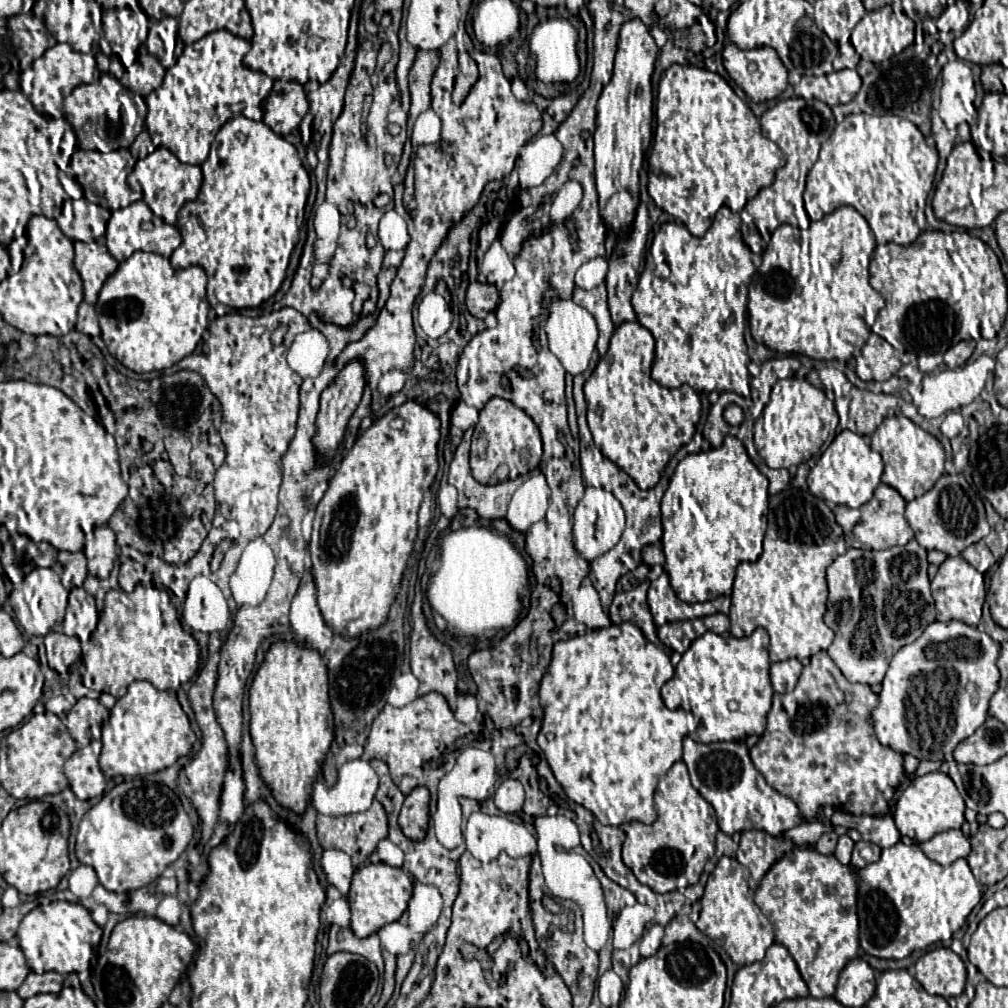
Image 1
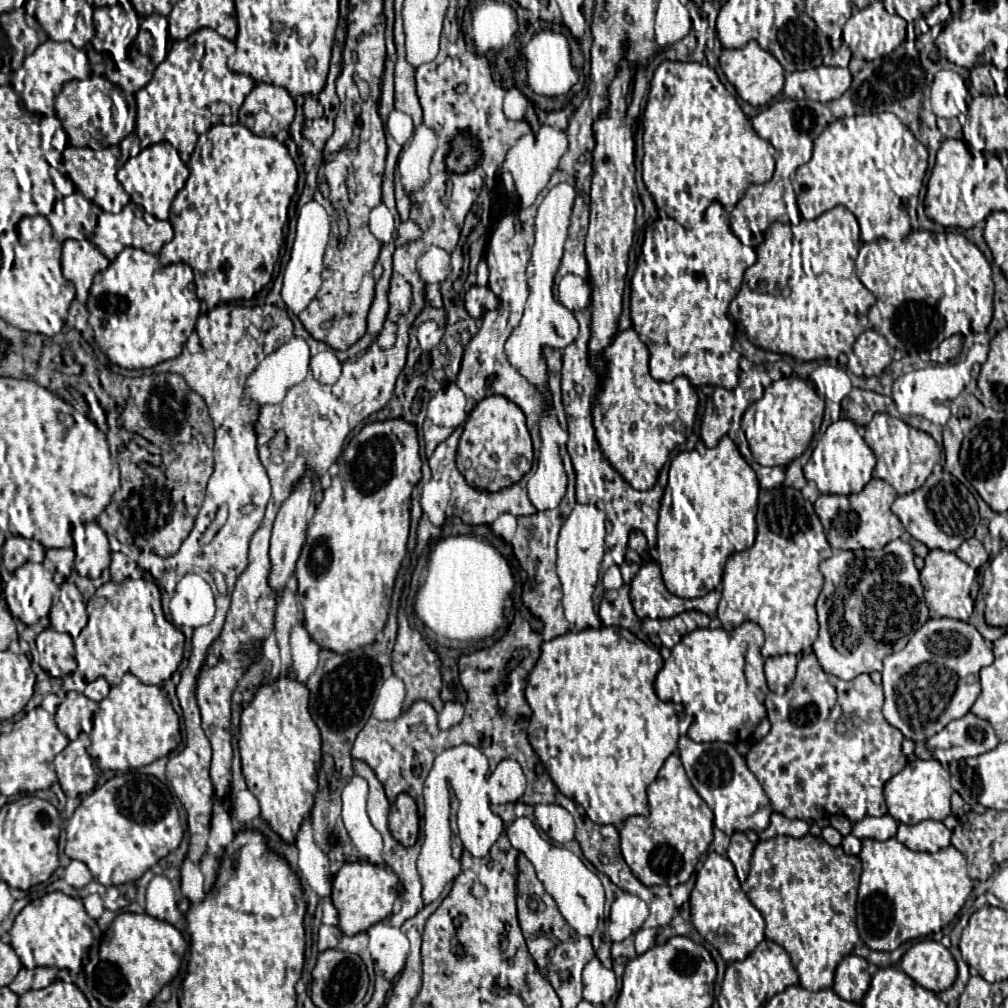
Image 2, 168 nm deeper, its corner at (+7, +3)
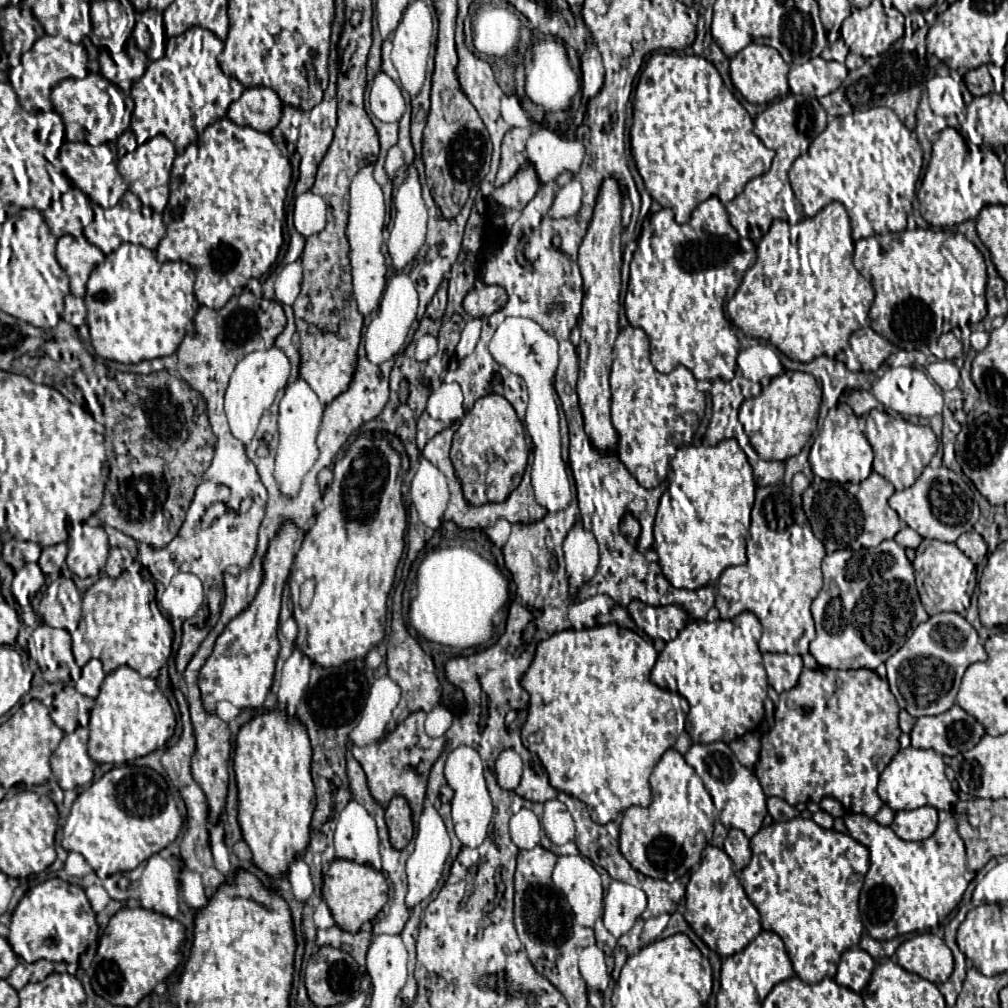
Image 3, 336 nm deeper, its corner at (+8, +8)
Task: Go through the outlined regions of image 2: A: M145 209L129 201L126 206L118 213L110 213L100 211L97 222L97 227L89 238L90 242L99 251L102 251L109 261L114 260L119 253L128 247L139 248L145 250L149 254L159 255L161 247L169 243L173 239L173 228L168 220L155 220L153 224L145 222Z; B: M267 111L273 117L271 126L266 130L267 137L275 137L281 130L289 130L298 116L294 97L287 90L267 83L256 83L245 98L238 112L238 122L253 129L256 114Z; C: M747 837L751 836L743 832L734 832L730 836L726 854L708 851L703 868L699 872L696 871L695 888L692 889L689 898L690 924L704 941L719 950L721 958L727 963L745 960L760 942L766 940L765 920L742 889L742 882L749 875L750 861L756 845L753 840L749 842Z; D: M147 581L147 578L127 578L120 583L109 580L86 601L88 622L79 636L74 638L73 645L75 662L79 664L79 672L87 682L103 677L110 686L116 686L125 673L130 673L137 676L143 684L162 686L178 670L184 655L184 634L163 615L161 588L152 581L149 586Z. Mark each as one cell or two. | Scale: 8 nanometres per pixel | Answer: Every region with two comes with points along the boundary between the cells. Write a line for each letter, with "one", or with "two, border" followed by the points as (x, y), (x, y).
A: one
B: one
C: two, border (726, 851), (726, 857), (731, 862), (736, 871), (736, 877), (741, 883)
D: one

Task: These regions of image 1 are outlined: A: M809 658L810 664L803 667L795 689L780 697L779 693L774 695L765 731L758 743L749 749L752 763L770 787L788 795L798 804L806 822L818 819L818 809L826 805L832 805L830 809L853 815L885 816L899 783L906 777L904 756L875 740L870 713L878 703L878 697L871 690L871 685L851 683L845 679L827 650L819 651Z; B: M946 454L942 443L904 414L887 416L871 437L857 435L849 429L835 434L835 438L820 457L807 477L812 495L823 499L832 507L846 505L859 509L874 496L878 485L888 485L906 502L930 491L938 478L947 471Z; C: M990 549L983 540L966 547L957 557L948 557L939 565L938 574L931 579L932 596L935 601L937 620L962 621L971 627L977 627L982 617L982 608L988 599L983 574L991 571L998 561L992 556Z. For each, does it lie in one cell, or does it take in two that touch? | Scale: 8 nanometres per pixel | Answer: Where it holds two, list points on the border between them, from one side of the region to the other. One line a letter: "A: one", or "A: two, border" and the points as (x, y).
A: one
B: two, border (868, 439), (869, 445), (881, 456), (883, 463), (880, 475), (881, 483)
C: two, border (959, 556), (971, 564), (982, 574)

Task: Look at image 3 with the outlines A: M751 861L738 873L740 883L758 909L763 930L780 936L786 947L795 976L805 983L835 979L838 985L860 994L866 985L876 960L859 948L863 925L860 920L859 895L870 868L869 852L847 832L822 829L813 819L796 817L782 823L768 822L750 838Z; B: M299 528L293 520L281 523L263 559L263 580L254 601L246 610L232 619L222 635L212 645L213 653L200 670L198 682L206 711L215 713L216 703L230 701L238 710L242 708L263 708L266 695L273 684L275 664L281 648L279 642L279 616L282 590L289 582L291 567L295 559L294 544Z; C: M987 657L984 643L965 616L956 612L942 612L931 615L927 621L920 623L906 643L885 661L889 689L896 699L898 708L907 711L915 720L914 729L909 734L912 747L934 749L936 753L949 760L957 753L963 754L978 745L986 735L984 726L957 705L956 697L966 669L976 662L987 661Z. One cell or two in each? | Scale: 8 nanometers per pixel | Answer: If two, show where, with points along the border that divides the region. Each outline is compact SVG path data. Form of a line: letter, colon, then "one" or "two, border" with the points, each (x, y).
A: two, border (858, 946), (848, 948), (840, 956), (834, 975), (835, 978)
B: one
C: two, border (956, 705), (954, 704), (940, 714), (920, 716), (914, 719)

